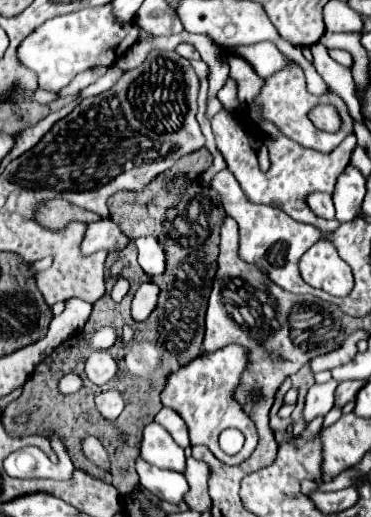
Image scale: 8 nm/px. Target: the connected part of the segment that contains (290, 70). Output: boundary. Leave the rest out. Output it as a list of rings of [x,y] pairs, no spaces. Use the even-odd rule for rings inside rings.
[[[289,61],[289,65],[285,65],[281,71],[273,73],[271,77],[265,79],[265,83],[263,83],[263,87],[261,87],[261,91],[259,91],[257,99],[255,99],[255,107],[259,109],[261,119],[271,121],[285,137],[301,143],[303,147],[309,147],[309,149],[315,149],[315,151],[321,151],[321,153],[331,153],[347,135],[353,133],[353,117],[351,117],[345,101],[335,91],[331,91],[331,89],[325,95],[321,95],[321,97],[311,95],[307,91],[307,85],[305,85],[303,69],[297,63],[293,63],[293,61]],[[317,103],[331,103],[337,109],[341,109],[341,119],[343,119],[341,131],[325,133],[325,131],[315,129],[315,125],[307,119],[307,111],[313,105],[317,105]]]

